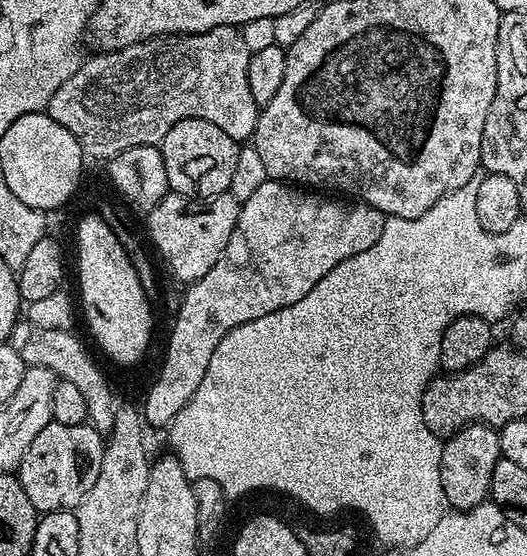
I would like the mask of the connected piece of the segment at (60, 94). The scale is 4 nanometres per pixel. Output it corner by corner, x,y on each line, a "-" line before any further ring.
225,24
207,32
188,32
173,36
156,36
127,48
94,54
90,61
79,63
77,70
52,94
45,113
76,138
87,157
109,162
124,150
136,146
161,145
164,134
188,118
200,118
220,126
228,138
246,142
253,137
260,106
248,90
250,50
237,27

